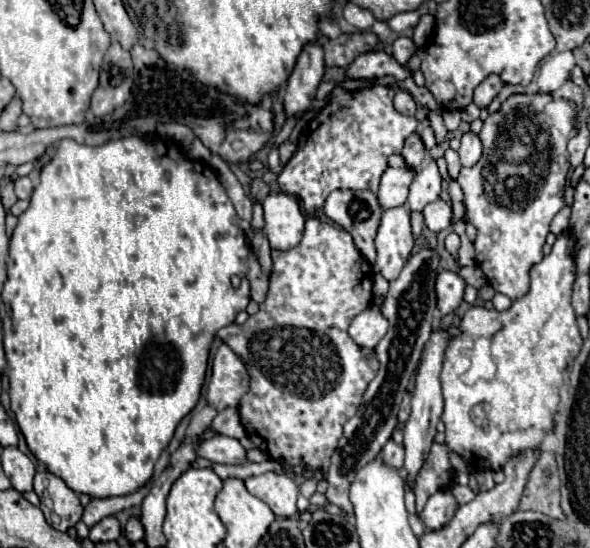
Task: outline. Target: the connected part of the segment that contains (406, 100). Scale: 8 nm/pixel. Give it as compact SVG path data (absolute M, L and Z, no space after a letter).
M397 90L393 102L395 102L395 110L397 112L401 112L405 116L415 116L417 104L415 104L415 100L411 98L411 94L407 90Z

